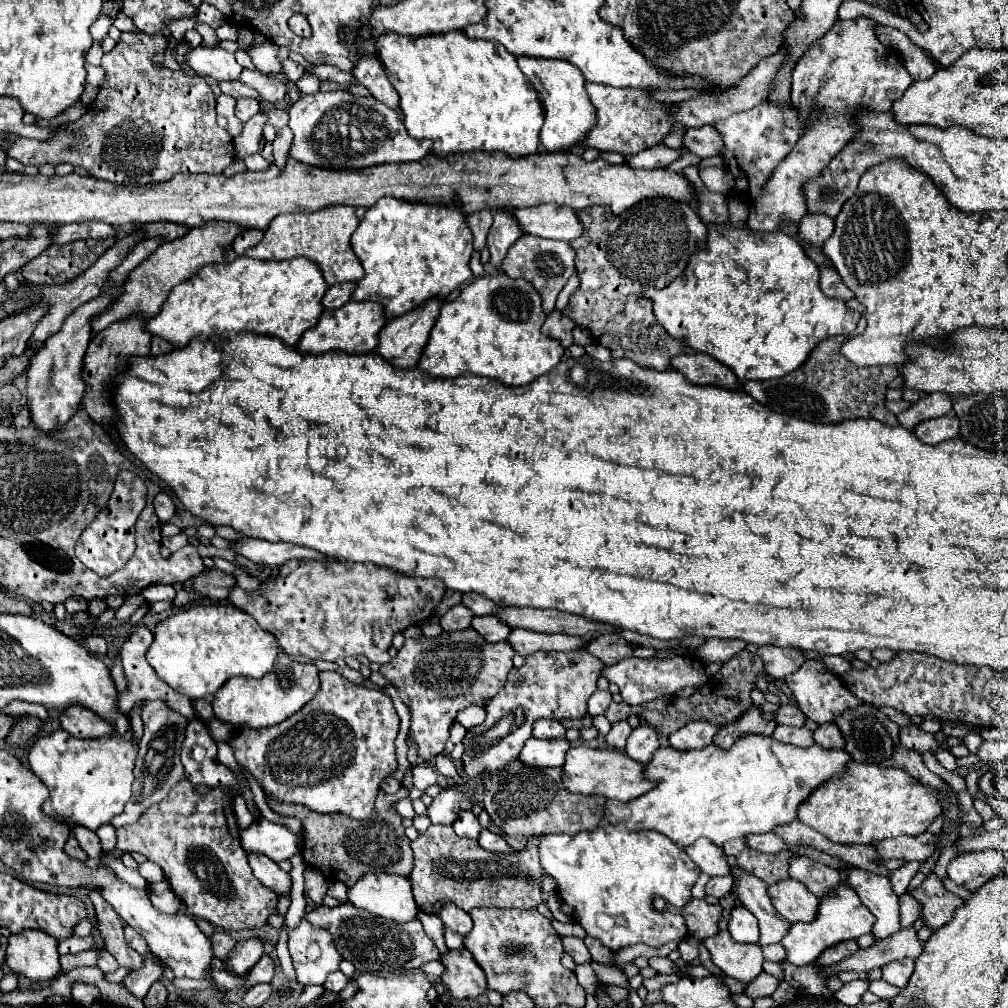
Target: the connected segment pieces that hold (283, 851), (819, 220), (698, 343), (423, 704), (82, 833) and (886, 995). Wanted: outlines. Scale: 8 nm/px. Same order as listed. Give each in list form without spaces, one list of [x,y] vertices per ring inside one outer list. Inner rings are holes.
[[[267,818],[255,820],[241,832],[241,844],[247,852],[259,852],[273,862],[289,860],[301,852],[301,838],[293,834],[285,824],[269,822]]]
[[[807,214],[801,224],[799,224],[799,240],[811,244],[811,246],[817,246],[817,248],[823,248],[823,242],[833,234],[833,228],[835,228],[835,220],[829,218],[829,216],[817,216],[817,214]]]
[[[709,224],[709,236],[707,236],[707,244],[705,248],[697,250],[687,264],[687,270],[683,274],[683,278],[673,280],[669,286],[665,286],[663,290],[655,290],[649,288],[647,290],[647,298],[651,298],[653,302],[653,314],[657,318],[657,322],[667,330],[669,336],[685,340],[685,344],[689,344],[693,350],[703,352],[713,356],[715,360],[719,360],[721,364],[729,366],[739,382],[749,382],[749,380],[769,380],[769,378],[781,378],[789,372],[793,372],[797,366],[805,364],[805,360],[809,358],[809,352],[825,338],[835,336],[835,334],[855,334],[857,322],[861,318],[859,312],[849,310],[847,304],[843,300],[833,300],[829,296],[825,296],[819,288],[819,266],[805,254],[805,250],[801,248],[801,244],[797,244],[795,238],[783,234],[783,232],[751,232],[749,228],[733,228],[729,224]]]
[[[467,628],[463,632],[443,632],[437,638],[421,636],[419,640],[405,640],[403,648],[397,652],[397,656],[379,668],[379,672],[393,682],[395,688],[403,690],[411,698],[411,728],[409,734],[419,746],[419,756],[429,760],[443,752],[445,742],[449,740],[449,726],[453,724],[457,712],[461,712],[467,706],[485,706],[503,686],[507,680],[509,670],[513,668],[513,656],[515,650],[511,644],[505,642],[487,642],[483,636],[479,636],[473,628]]]
[[[73,828],[71,834],[79,840],[81,848],[89,854],[89,858],[95,858],[95,856],[101,854],[101,842],[99,842],[99,838],[97,838],[95,832],[89,832],[85,828]]]
[[[871,980],[869,982],[869,992],[877,994],[881,1000],[893,1000],[893,996],[897,996],[899,988],[887,984],[885,980]]]

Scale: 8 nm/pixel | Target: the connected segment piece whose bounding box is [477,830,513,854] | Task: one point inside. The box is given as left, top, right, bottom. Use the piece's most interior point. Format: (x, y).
(488, 840)

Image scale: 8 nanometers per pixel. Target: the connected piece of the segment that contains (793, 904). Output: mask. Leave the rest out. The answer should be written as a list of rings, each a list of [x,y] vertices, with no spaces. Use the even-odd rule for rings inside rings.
[[[785,880],[779,884],[771,884],[767,888],[773,908],[787,922],[813,922],[817,916],[819,898],[813,896],[805,884],[797,880]]]

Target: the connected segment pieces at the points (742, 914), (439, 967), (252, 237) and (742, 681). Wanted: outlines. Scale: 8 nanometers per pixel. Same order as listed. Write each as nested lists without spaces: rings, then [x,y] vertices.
[[[733,908],[731,918],[729,918],[729,934],[737,942],[759,942],[759,926],[757,918],[747,910],[747,908]]]
[[[433,960],[433,962],[421,966],[421,970],[423,970],[431,980],[439,980],[441,974],[443,974],[443,968],[445,968],[445,966],[441,964],[441,960]]]
[[[257,228],[247,230],[247,232],[243,232],[243,234],[239,234],[239,236],[235,238],[235,242],[233,242],[233,252],[235,252],[237,256],[243,256],[245,250],[257,246],[261,238],[263,238],[263,230],[257,230]]]
[[[743,650],[741,654],[733,656],[729,662],[723,664],[723,668],[711,676],[711,680],[701,686],[693,696],[689,698],[675,698],[675,696],[667,696],[667,698],[657,698],[649,704],[641,704],[641,706],[629,706],[625,702],[611,702],[611,706],[607,708],[605,716],[607,720],[613,724],[613,722],[619,722],[619,720],[627,720],[631,714],[639,716],[641,720],[645,720],[649,726],[653,726],[659,734],[663,736],[671,736],[673,732],[677,732],[679,728],[685,726],[685,722],[689,720],[709,720],[717,726],[723,726],[727,722],[733,722],[737,720],[751,704],[751,690],[755,688],[755,676],[757,674],[763,674],[763,662],[757,654],[751,654],[747,650]]]

